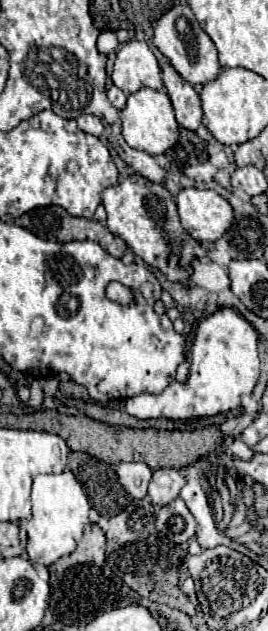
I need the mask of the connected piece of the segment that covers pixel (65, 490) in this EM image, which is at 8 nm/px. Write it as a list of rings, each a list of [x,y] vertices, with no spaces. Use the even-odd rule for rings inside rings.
[[[66,468],[62,474],[46,474],[36,476],[32,484],[32,518],[28,522],[26,551],[32,564],[50,566],[62,556],[68,556],[74,552],[78,540],[82,538],[84,528],[88,526],[88,512],[90,502],[80,486],[80,482],[74,478],[70,468]]]

